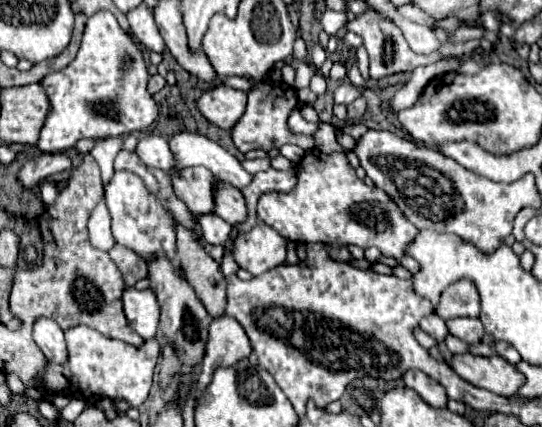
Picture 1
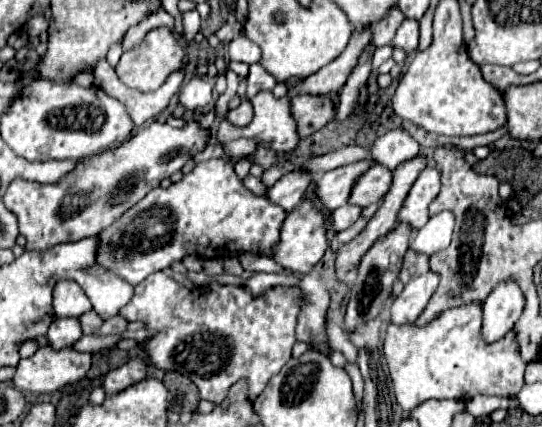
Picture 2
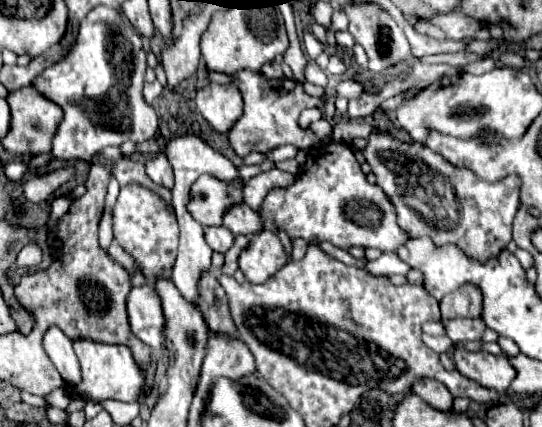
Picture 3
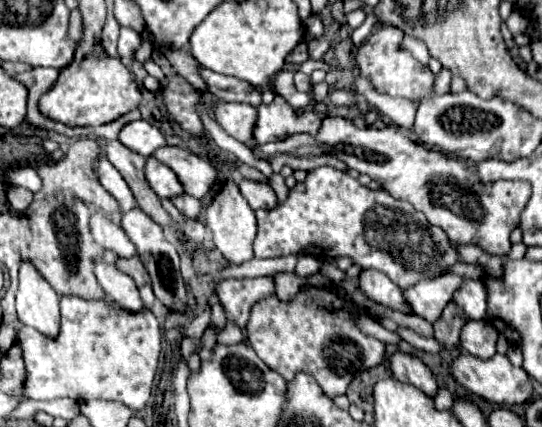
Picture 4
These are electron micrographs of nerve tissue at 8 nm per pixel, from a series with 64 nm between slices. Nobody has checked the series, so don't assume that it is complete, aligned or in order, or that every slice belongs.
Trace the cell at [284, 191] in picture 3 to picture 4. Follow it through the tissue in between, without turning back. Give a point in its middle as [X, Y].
[330, 215]

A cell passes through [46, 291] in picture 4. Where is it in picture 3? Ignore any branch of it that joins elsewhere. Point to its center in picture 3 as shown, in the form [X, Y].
[59, 348]

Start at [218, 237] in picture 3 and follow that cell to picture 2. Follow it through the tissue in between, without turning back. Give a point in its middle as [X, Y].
[345, 217]

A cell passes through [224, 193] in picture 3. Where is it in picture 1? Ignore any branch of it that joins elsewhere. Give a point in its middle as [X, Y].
[194, 187]

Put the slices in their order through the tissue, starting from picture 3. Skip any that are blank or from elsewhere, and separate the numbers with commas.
3, 1, 2, 4

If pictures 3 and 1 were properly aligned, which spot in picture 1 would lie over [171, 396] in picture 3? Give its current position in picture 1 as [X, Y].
[171, 390]

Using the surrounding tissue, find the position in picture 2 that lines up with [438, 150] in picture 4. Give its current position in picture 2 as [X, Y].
[103, 150]

